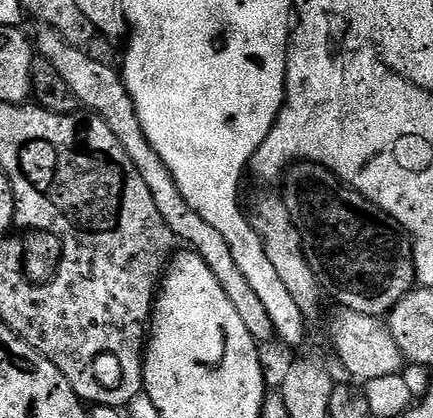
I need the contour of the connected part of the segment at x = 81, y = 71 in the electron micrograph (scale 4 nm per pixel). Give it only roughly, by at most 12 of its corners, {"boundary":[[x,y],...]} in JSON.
{"boundary":[[43,26],[40,57],[124,146],[174,237],[215,272],[247,332],[274,333],[231,248],[151,148],[122,75]]}

